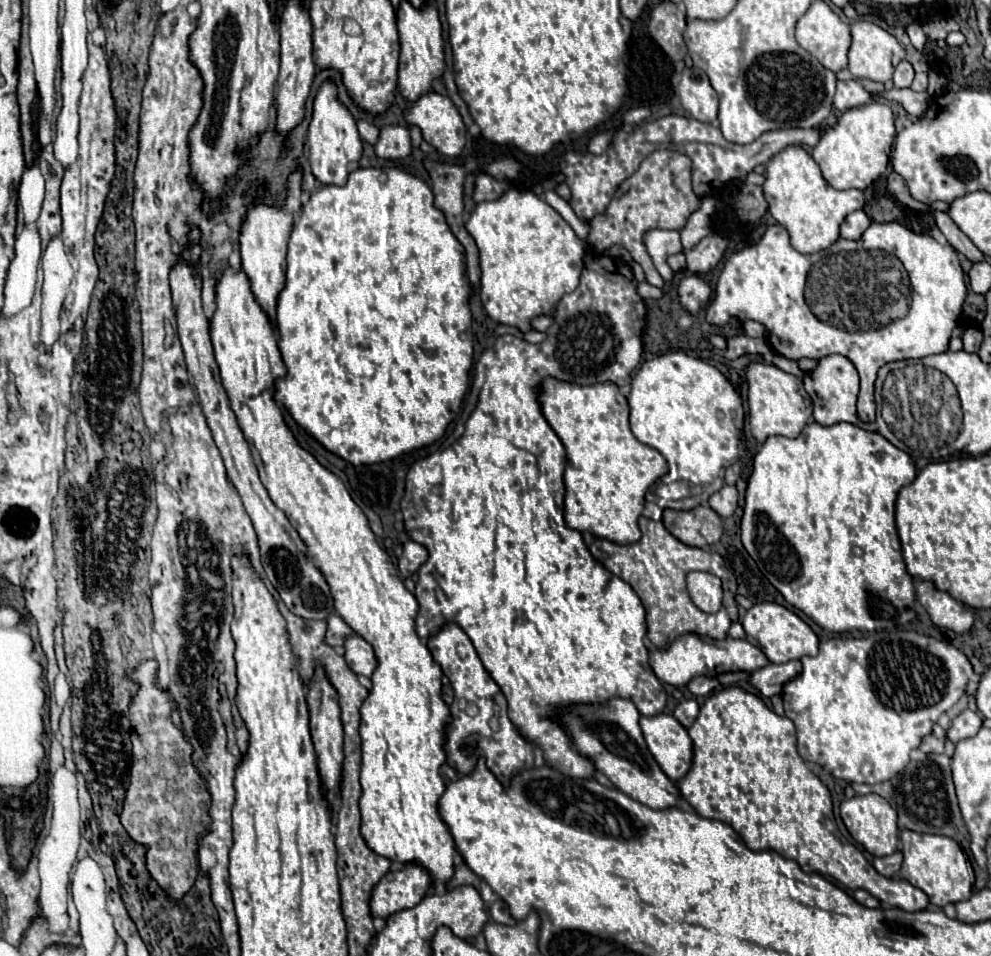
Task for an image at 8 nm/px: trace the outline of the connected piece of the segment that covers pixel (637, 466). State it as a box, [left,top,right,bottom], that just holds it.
[540,379,668,545]

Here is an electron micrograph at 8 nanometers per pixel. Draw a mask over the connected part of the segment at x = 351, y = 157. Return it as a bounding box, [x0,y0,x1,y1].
[308,79,362,185]

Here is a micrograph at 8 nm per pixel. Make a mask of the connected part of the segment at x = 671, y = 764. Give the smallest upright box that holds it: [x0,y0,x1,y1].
[640,713,692,779]

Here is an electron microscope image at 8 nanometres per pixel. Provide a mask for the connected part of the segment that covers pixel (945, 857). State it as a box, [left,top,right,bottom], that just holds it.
[898,829,974,907]

